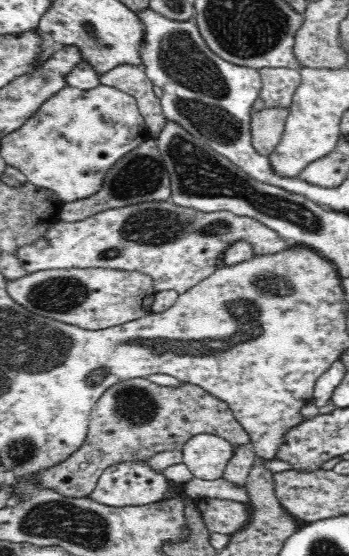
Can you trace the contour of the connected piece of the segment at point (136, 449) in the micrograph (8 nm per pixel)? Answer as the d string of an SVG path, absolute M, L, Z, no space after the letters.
M144 377L122 380L105 390L96 404L93 404L89 414L88 434L82 446L56 466L40 470L34 476L34 481L38 483L37 488L52 489L52 491L60 493L62 497L88 497L106 467L122 461L146 461L164 451L180 451L188 440L203 433L224 438L233 445L251 444L250 436L232 413L230 405L226 401L216 398L201 386L183 383L177 387L165 387L154 384Z

